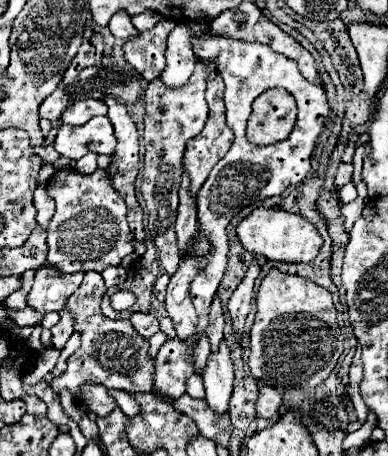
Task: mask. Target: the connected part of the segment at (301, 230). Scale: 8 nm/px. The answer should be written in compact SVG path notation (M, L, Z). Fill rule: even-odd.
M255 208L247 218L243 218L237 226L237 238L253 256L265 256L273 262L311 262L319 248L323 246L323 238L315 230L313 224L303 220L297 214L289 214L281 208Z

